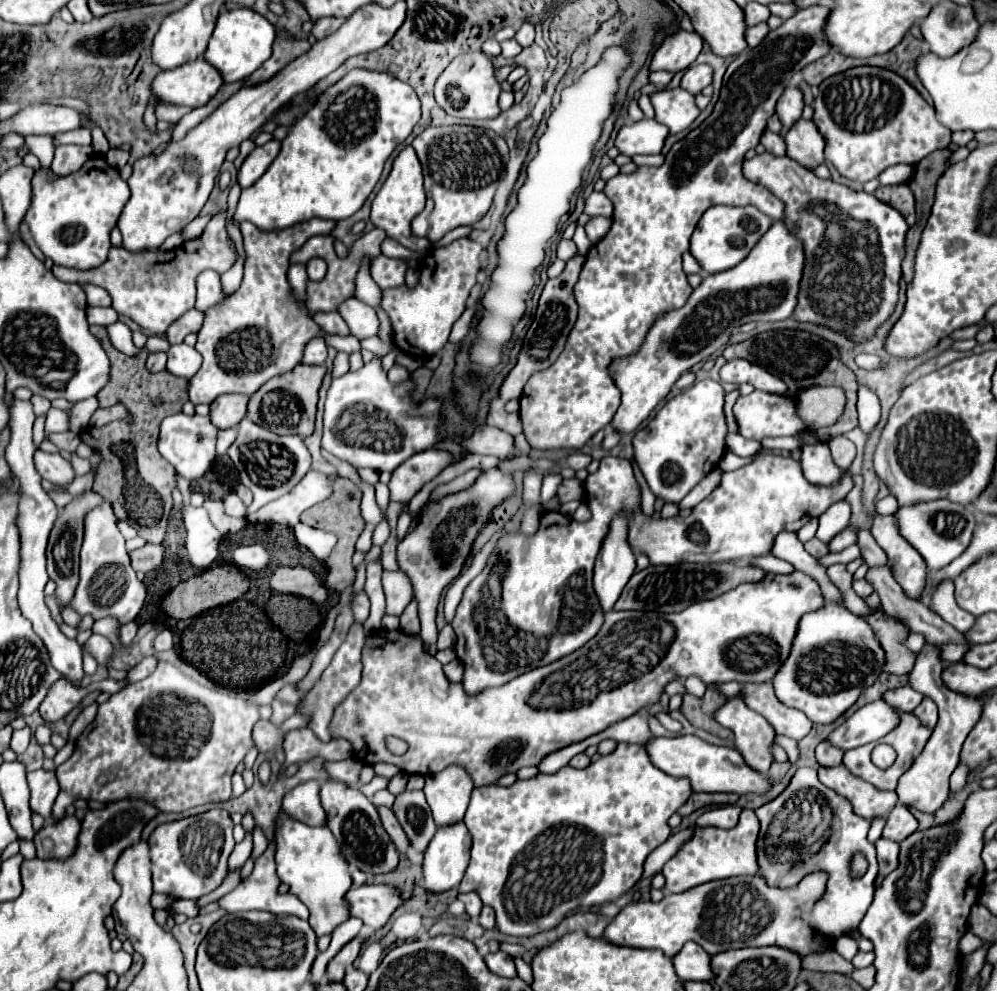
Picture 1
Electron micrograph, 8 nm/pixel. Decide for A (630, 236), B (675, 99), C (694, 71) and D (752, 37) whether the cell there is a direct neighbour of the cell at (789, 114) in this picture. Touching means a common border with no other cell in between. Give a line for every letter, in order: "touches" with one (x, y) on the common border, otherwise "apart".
A: touches (780, 97)
B: apart
C: apart
D: apart

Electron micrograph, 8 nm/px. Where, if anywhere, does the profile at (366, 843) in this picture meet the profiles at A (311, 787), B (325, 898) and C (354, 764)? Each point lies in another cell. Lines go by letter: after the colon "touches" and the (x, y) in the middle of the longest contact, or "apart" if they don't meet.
A: touches (321, 804)
B: touches (338, 845)
C: touches (345, 783)

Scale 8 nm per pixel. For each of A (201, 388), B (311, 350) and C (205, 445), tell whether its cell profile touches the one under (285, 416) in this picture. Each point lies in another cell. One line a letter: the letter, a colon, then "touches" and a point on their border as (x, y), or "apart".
A: touches (274, 377)
B: touches (312, 365)
C: apart

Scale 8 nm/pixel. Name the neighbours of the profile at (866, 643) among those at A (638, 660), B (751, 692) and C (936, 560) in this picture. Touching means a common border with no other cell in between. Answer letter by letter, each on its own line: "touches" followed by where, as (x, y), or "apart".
A: touches (794, 639)
B: touches (789, 706)
C: apart

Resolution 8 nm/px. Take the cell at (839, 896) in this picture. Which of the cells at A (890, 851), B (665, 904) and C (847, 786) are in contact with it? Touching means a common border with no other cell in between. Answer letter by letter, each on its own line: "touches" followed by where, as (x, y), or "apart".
A: touches (876, 860)
B: touches (798, 883)
C: touches (841, 796)

